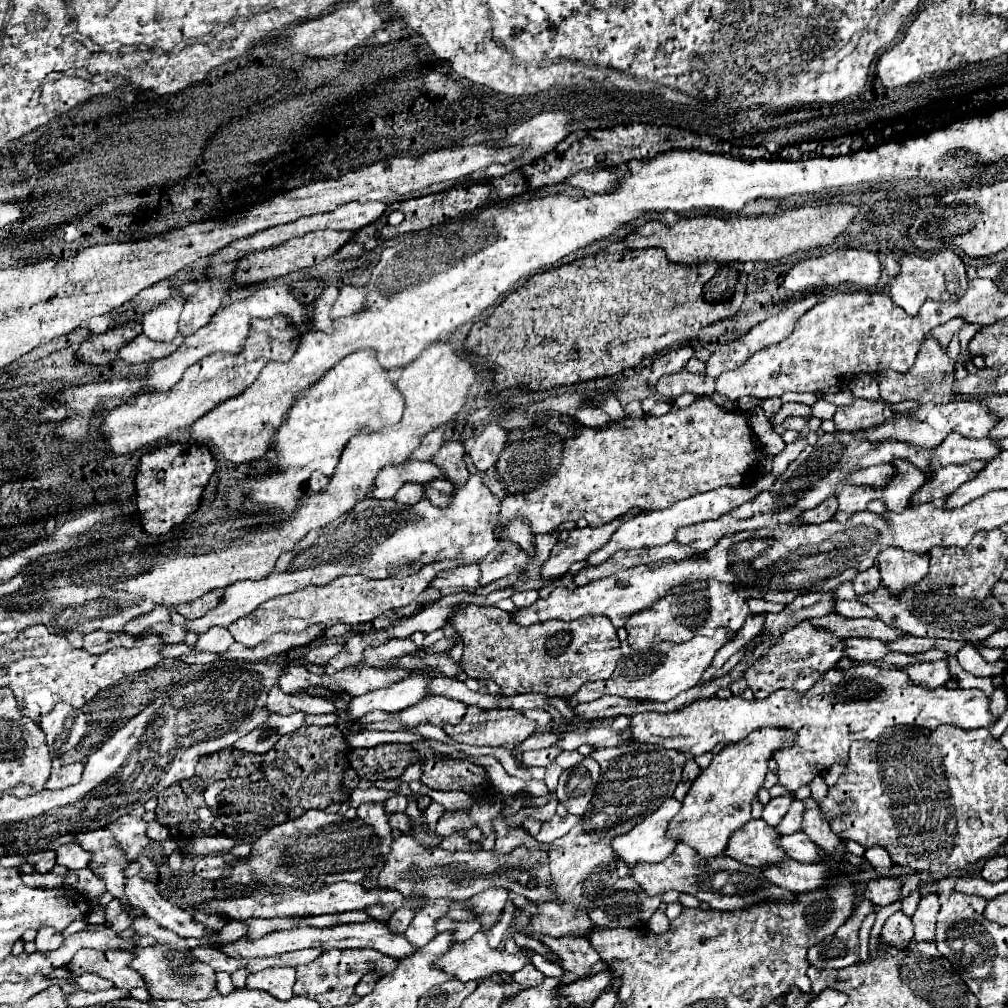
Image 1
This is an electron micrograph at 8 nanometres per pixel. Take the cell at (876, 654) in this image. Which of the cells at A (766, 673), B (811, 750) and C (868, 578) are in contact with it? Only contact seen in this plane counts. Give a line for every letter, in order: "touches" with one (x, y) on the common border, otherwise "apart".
A: touches (844, 647)
B: touches (867, 662)
C: apart

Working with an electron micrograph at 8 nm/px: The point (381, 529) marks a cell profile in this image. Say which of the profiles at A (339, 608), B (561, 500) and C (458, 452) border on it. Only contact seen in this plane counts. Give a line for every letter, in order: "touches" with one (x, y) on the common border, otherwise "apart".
A: touches (350, 574)
B: touches (496, 520)
C: touches (464, 482)

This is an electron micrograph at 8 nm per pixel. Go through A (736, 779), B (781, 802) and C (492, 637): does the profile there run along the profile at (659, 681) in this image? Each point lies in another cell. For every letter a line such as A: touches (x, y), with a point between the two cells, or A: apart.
A: apart
B: apart
C: touches (596, 680)

